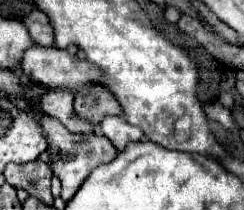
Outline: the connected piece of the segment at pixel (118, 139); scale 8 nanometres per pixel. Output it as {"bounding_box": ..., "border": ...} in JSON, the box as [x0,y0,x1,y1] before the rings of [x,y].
{"bounding_box":[100,116,144,152],"border":[[[106,116],[100,122],[100,132],[116,146],[118,152],[124,152],[130,142],[144,140],[144,132],[132,124],[128,124],[122,116]]]}

